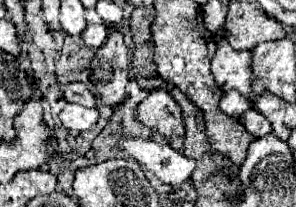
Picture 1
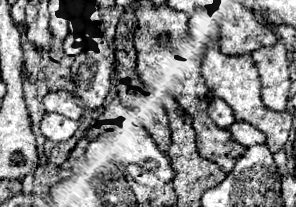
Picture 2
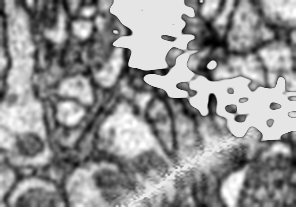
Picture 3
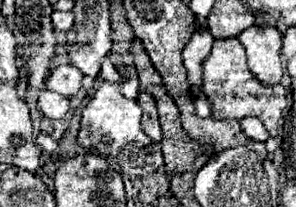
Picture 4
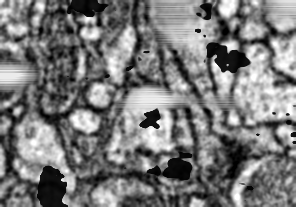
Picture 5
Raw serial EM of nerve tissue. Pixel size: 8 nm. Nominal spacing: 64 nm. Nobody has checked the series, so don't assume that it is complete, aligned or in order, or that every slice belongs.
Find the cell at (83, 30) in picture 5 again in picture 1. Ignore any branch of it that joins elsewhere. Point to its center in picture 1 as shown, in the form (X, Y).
(96, 36)

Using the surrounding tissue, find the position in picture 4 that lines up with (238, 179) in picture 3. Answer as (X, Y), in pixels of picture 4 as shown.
(213, 174)

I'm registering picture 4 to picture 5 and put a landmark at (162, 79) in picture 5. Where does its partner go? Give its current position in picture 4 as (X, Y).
(132, 68)

